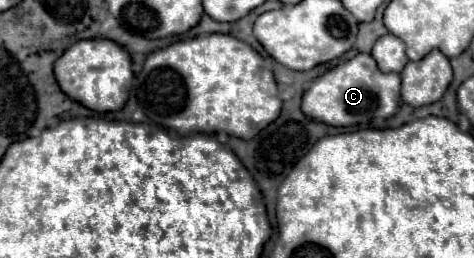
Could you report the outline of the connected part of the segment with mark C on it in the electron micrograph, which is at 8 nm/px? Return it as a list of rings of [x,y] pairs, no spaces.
[[[357,55],[323,73],[303,95],[303,113],[333,127],[369,123],[373,117],[391,117],[399,109],[399,73],[381,73],[371,55]]]

